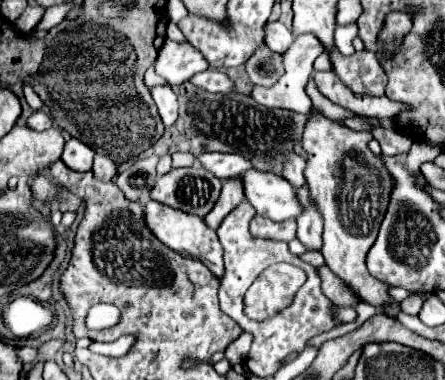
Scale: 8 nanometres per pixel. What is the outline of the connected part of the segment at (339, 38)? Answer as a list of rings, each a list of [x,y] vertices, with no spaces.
[[[349,24],[349,26],[337,26],[337,30],[335,30],[335,46],[339,48],[339,52],[341,54],[345,54],[345,56],[349,56],[349,54],[353,54],[355,50],[353,50],[353,46],[351,46],[351,42],[353,42],[353,38],[357,36],[357,24]]]

